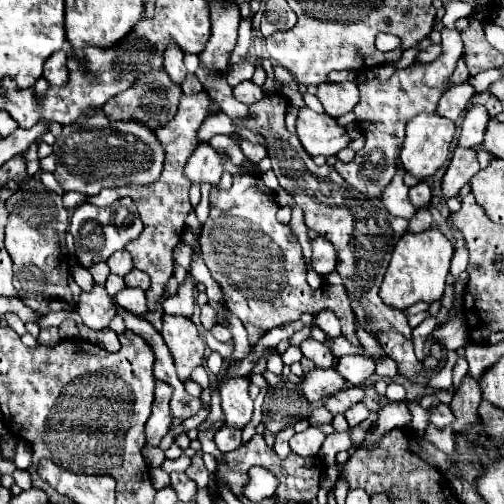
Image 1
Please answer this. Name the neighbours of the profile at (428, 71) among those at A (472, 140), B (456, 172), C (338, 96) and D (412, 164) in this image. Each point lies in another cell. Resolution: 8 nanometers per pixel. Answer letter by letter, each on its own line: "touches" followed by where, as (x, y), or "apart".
A: apart
B: apart
C: touches (359, 97)
D: touches (405, 130)

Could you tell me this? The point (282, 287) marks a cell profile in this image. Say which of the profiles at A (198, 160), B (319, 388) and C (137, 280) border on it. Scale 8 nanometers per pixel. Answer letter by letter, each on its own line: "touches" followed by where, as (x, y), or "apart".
A: touches (246, 173)
B: apart
C: apart

